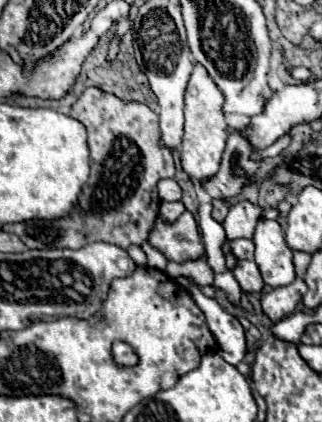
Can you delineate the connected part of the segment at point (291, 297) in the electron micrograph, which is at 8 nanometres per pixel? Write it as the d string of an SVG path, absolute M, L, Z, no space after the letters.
M296 278L288 286L274 288L274 290L270 290L262 296L262 312L272 322L280 322L282 318L286 318L294 312L296 304L300 302L304 292L306 292L306 284L304 284L302 278Z

